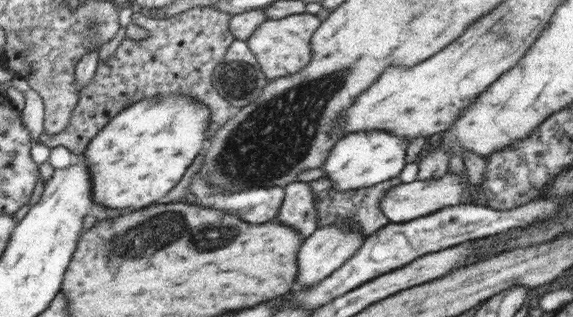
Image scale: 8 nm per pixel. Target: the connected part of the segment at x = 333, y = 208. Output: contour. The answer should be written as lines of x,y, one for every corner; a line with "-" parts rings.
325,176
309,182
309,188
313,192
313,203
316,206
318,227
328,225
330,219
341,218
341,220
355,225
364,234
365,240
370,234
388,223
387,218
381,212
379,201
391,187
395,187
395,184
399,183
400,180
397,177
396,179
384,180
383,183
375,184
373,187
337,192
337,190
331,188
332,182

